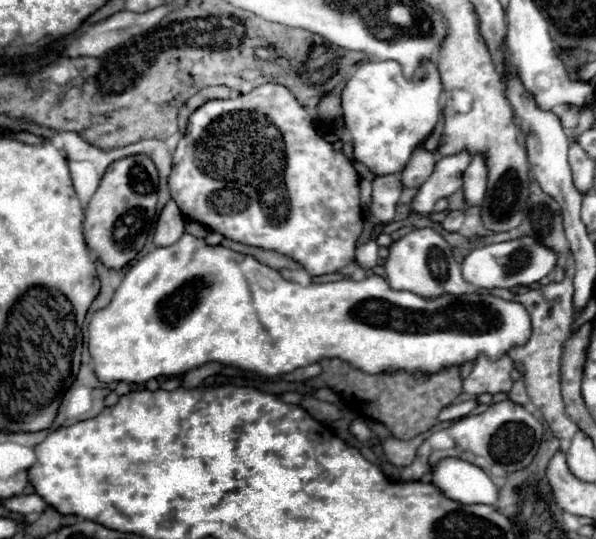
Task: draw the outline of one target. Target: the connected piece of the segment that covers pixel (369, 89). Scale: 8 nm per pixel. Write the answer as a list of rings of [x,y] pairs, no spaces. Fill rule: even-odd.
[[[394,60],[366,62],[358,66],[356,74],[342,90],[344,124],[352,134],[356,162],[362,162],[378,176],[402,172],[412,152],[432,134],[438,124],[440,92],[442,80],[432,62],[424,62],[416,70],[414,80],[406,80],[400,64]]]

